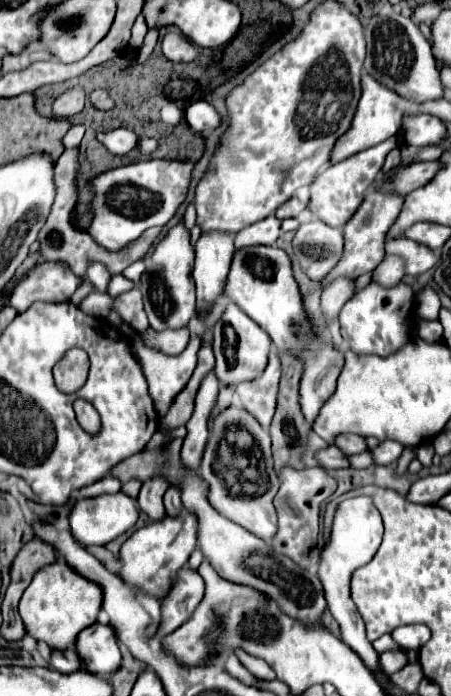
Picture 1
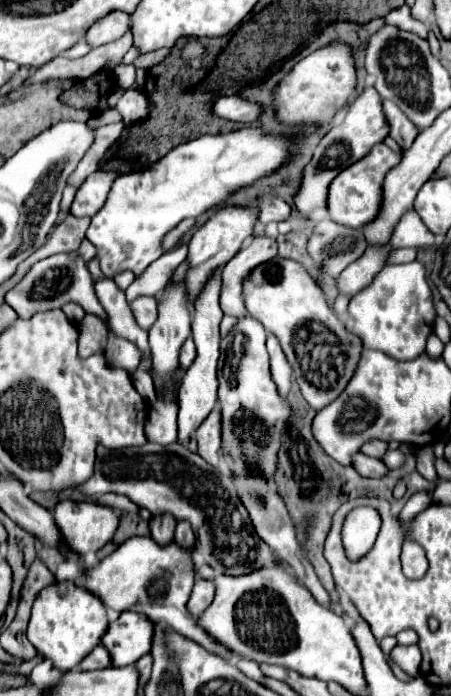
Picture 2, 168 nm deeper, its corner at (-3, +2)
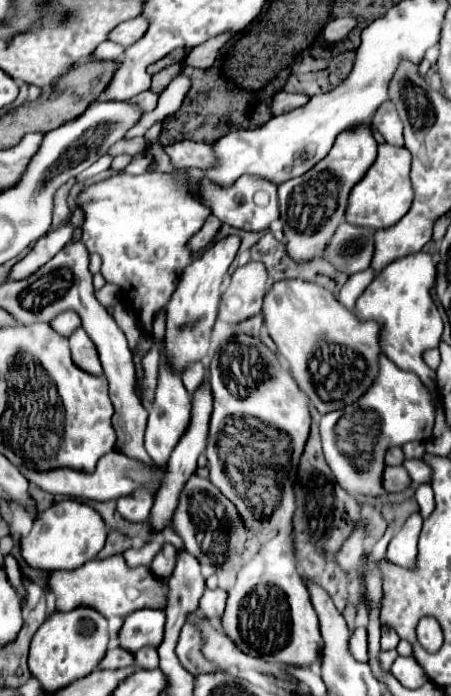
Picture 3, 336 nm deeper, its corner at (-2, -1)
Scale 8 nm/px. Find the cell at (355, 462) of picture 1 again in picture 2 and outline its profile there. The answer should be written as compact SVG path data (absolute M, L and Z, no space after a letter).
M388 450L388 454L384 454L384 458L380 458L384 462L386 468L400 468L404 462L404 454L398 450Z

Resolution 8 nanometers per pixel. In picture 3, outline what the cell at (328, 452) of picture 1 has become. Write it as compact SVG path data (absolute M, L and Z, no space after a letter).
M387 467L383 473L383 487L389 493L401 493L411 485L411 477L405 467Z

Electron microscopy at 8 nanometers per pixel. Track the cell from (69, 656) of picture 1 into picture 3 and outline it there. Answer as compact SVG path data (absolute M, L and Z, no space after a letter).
M115 647L115 649L107 651L107 655L99 663L99 667L101 669L121 669L121 667L133 665L133 661L135 661L133 653L127 653L127 649L123 649L123 647Z

